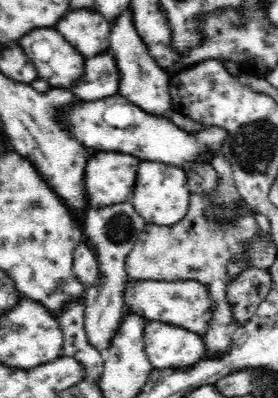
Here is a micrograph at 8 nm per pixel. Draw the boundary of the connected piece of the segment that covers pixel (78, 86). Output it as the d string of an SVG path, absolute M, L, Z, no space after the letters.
M110 51L85 59L84 74L68 90L84 102L101 100L118 94L119 74Z

